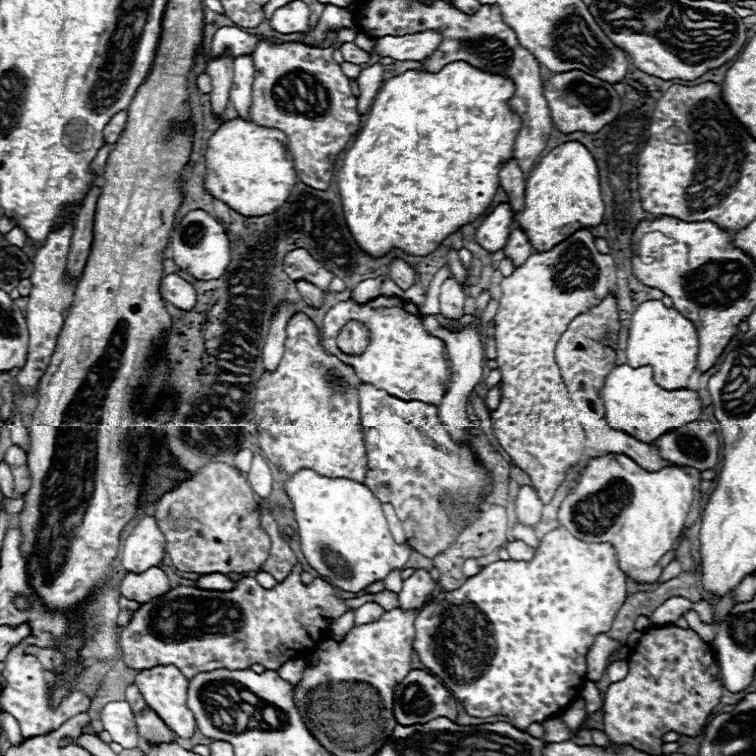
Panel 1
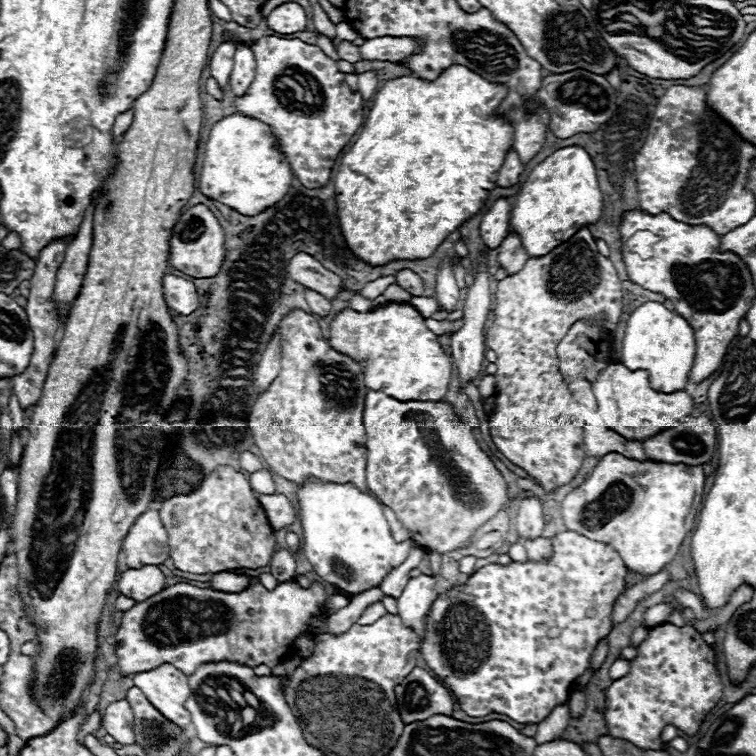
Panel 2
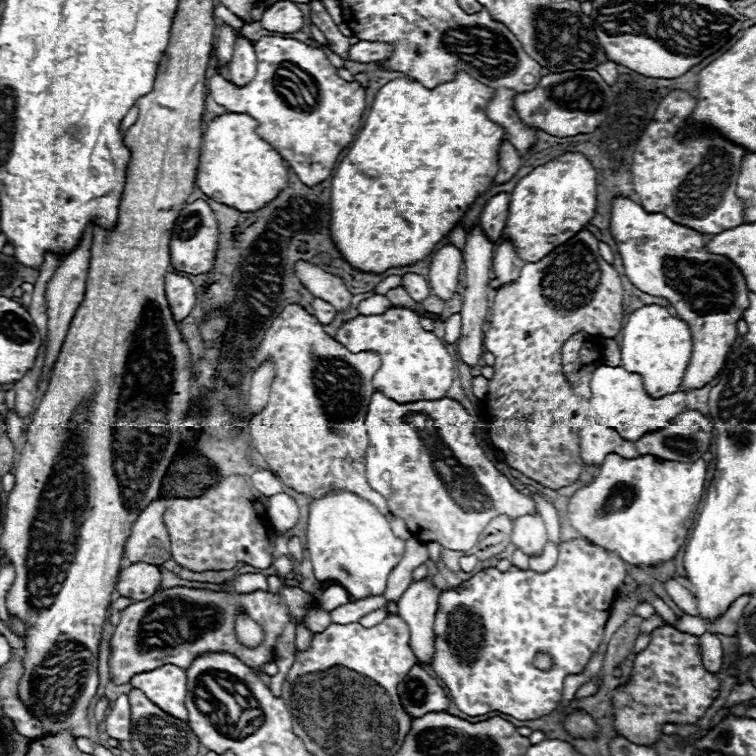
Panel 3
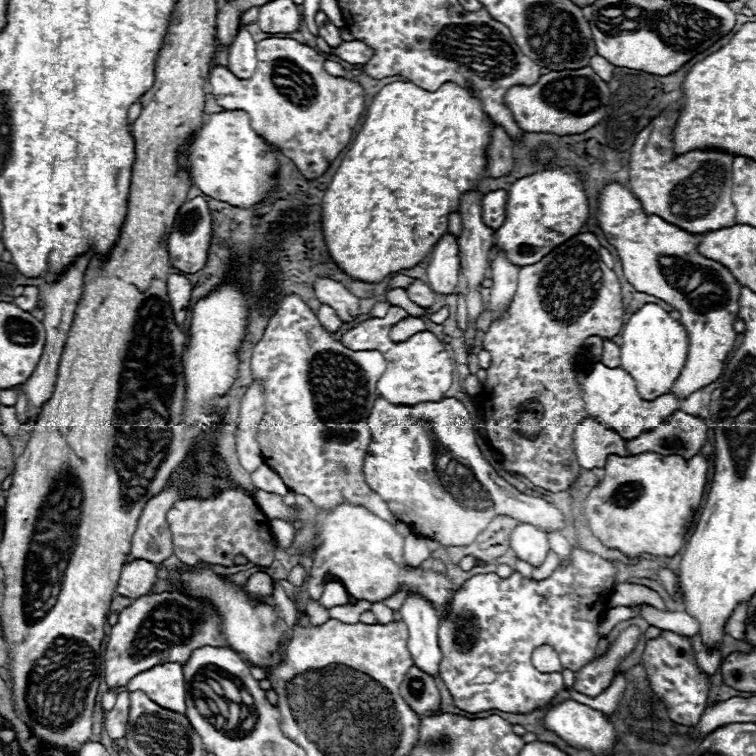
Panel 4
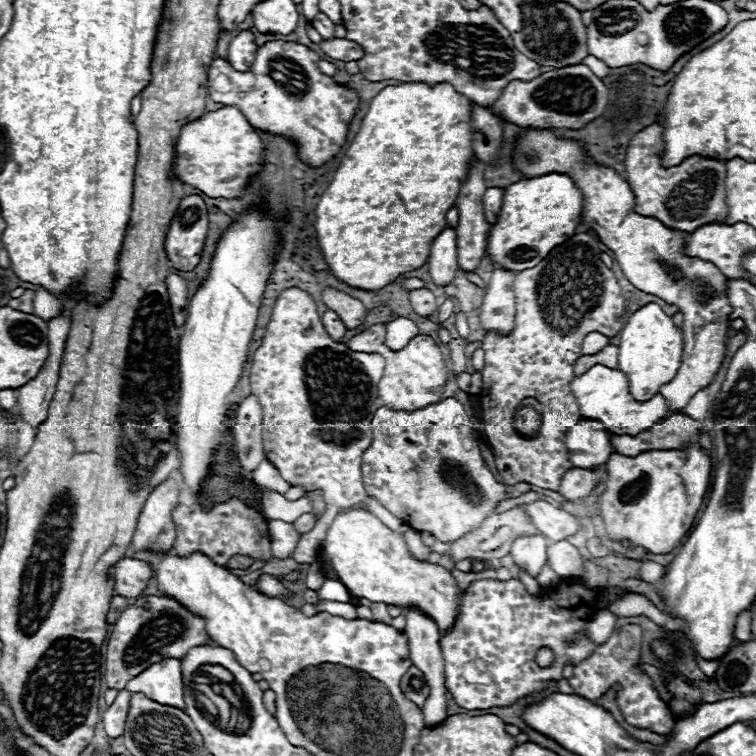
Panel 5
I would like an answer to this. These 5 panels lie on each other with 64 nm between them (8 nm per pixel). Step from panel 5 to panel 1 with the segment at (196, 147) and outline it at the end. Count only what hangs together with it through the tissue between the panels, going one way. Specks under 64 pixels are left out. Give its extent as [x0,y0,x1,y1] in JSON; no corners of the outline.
[204,118,298,214]

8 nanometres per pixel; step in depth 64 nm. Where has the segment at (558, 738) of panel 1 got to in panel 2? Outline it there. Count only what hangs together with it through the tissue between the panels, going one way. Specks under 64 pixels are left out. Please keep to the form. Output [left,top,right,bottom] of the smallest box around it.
[534,702,570,744]

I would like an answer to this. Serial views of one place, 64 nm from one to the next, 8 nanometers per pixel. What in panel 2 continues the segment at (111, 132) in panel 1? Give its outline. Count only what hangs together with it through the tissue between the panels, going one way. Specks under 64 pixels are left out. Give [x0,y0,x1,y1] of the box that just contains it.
[112,110,134,138]

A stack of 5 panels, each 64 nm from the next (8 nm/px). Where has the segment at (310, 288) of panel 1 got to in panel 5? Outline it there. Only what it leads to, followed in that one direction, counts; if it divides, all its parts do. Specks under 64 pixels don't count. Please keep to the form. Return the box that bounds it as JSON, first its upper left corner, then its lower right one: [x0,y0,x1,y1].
[322,310,346,342]

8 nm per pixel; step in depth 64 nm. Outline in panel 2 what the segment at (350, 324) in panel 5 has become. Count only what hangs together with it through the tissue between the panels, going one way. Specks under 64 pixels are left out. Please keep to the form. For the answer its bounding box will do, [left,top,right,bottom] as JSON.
[288,254,342,300]

